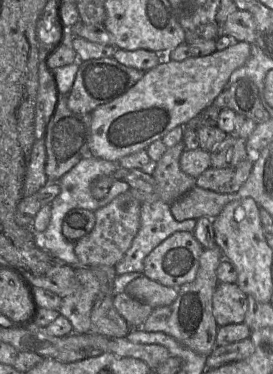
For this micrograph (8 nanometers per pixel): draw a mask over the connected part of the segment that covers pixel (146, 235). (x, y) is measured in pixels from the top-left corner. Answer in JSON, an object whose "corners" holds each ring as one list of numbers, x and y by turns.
{"corners":[[157,201,141,204,140,228,129,249,115,265,117,275,144,270,144,259,166,238,175,232,193,232,196,219,177,221,170,205]]}

